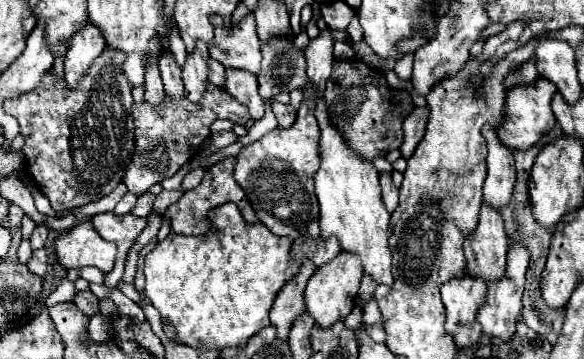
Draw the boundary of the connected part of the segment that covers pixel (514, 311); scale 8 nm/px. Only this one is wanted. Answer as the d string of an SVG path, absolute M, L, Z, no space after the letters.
M511 243L509 251L507 251L507 269L505 269L505 277L497 283L489 283L487 285L487 301L485 305L479 309L477 313L477 321L483 327L483 333L489 339L501 339L501 341L511 341L513 333L515 333L515 325L521 319L521 297L523 297L523 289L525 289L525 273L529 267L529 251L523 245Z

